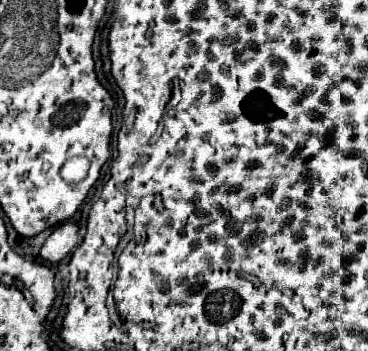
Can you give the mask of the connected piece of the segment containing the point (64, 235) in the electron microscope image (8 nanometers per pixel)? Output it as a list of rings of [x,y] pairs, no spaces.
[[[64,222],[56,226],[54,232],[46,238],[44,246],[40,248],[40,258],[50,264],[58,264],[70,254],[76,242],[78,242],[78,226],[74,222]]]

